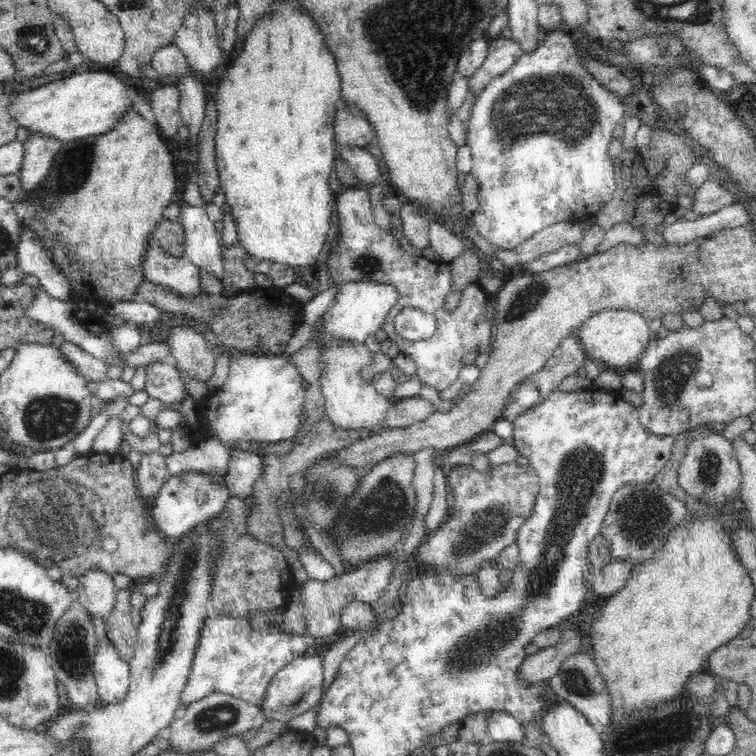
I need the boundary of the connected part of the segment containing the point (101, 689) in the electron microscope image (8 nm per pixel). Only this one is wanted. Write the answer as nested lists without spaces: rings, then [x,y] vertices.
[[[104,635],[97,640],[94,654],[94,678],[102,702],[120,702],[129,690],[129,663],[124,662],[114,643]]]

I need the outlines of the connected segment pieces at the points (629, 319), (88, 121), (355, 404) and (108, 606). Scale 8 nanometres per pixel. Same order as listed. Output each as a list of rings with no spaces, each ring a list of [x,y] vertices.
[[[615,307],[596,311],[576,330],[588,359],[599,362],[601,367],[615,370],[622,366],[637,364],[646,345],[651,341],[652,331],[649,321],[632,310],[618,310]]]
[[[79,72],[52,81],[37,88],[20,92],[8,106],[8,113],[17,124],[30,132],[42,132],[40,136],[54,137],[67,143],[78,138],[106,134],[116,126],[132,100],[128,88],[112,74],[106,72]]]
[[[330,340],[320,348],[321,392],[325,398],[325,413],[336,429],[362,431],[362,441],[379,434],[391,401],[379,395],[374,385],[360,376],[360,370],[374,360],[374,353],[359,342],[337,342]]]
[[[90,568],[82,572],[80,584],[76,589],[77,604],[82,606],[86,614],[104,624],[104,618],[112,611],[116,602],[116,587],[110,575]]]

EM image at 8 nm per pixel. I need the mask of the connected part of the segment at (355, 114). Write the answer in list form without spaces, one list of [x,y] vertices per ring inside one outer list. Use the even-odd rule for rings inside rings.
[[[340,104],[335,114],[334,138],[338,147],[357,146],[365,148],[375,142],[375,128],[355,107]]]

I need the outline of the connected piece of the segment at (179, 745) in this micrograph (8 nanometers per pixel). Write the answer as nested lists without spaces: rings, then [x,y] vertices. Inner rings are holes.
[[[210,693],[207,697],[186,706],[182,718],[172,720],[169,724],[168,743],[169,750],[188,754],[210,751],[222,737],[228,735],[241,735],[247,730],[254,731],[266,722],[264,713],[258,705],[230,697],[224,693]]]

